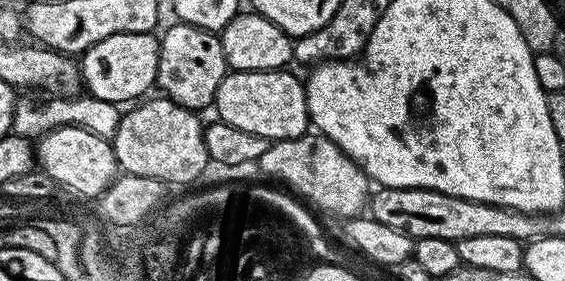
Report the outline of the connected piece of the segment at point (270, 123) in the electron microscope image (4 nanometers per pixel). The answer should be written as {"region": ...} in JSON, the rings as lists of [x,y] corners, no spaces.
{"region":[[[281,69],[278,71],[234,71],[229,70],[224,80],[218,87],[214,111],[217,111],[219,122],[240,129],[245,133],[266,138],[269,141],[281,139],[293,139],[299,135],[309,134],[310,120],[308,106],[306,105],[306,93],[304,83],[296,80],[291,75],[291,70]]]}

